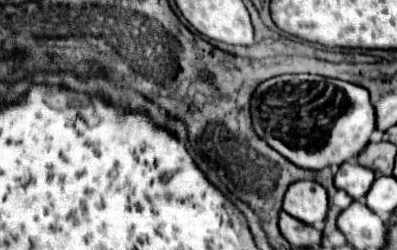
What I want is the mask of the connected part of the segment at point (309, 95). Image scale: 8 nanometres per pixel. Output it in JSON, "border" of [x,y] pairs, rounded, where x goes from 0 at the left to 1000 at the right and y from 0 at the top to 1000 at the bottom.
{"border":[[[710,296],[655,328],[630,392],[640,528],[756,672],[811,680],[892,640],[947,512],[932,384],[912,344],[791,304]]]}

